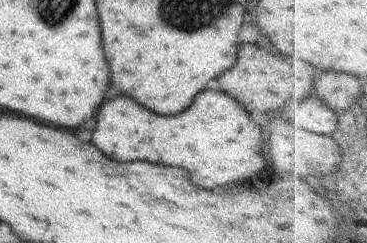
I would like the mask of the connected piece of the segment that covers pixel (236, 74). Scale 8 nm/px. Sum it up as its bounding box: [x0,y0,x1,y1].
[217,43,315,111]

